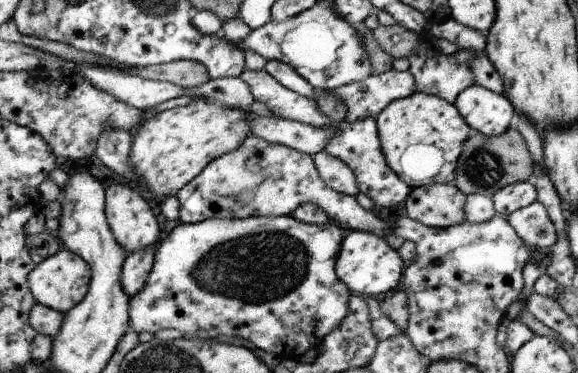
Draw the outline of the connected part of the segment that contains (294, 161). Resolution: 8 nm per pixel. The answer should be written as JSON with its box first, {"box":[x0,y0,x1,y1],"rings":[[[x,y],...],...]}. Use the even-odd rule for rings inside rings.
{"box":[176,135,392,237],"rings":[[[249,135],[235,151],[213,160],[199,176],[185,184],[176,196],[180,201],[180,220],[183,224],[196,224],[208,218],[242,220],[292,215],[301,204],[311,202],[328,214],[329,221],[347,230],[364,231],[383,237],[392,233],[389,221],[366,210],[356,196],[331,189],[320,178],[310,154],[253,135]]]}

